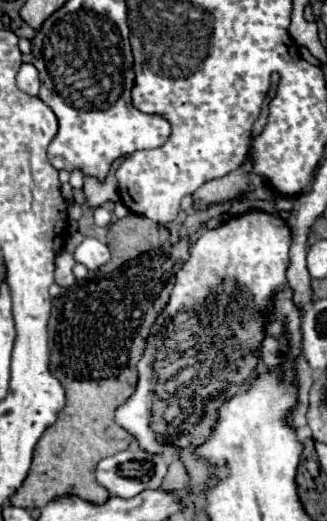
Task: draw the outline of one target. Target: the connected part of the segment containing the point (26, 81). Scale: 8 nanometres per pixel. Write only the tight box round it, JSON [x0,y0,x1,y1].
[16,63,40,95]

